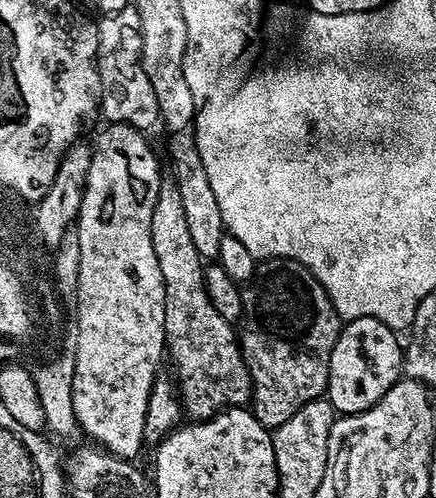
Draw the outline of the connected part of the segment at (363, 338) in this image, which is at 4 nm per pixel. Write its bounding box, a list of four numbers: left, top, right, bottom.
[327,317,403,415]

